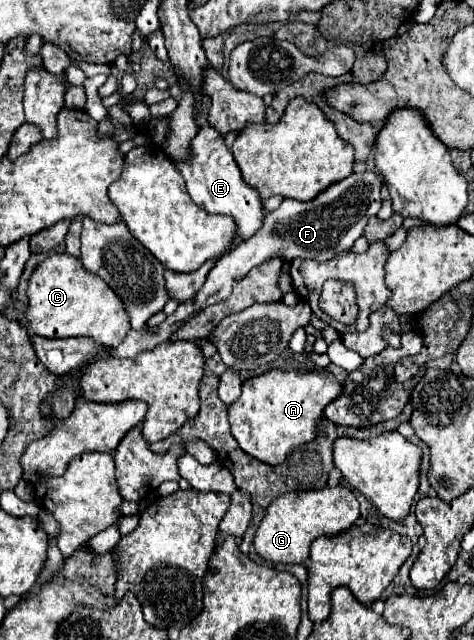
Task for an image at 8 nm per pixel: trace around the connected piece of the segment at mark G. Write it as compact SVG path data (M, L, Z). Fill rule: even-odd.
M346 486L282 494L266 508L266 514L254 536L254 546L256 552L268 562L302 564L310 556L312 540L344 532L358 520L358 516L360 516L360 504L354 492Z

